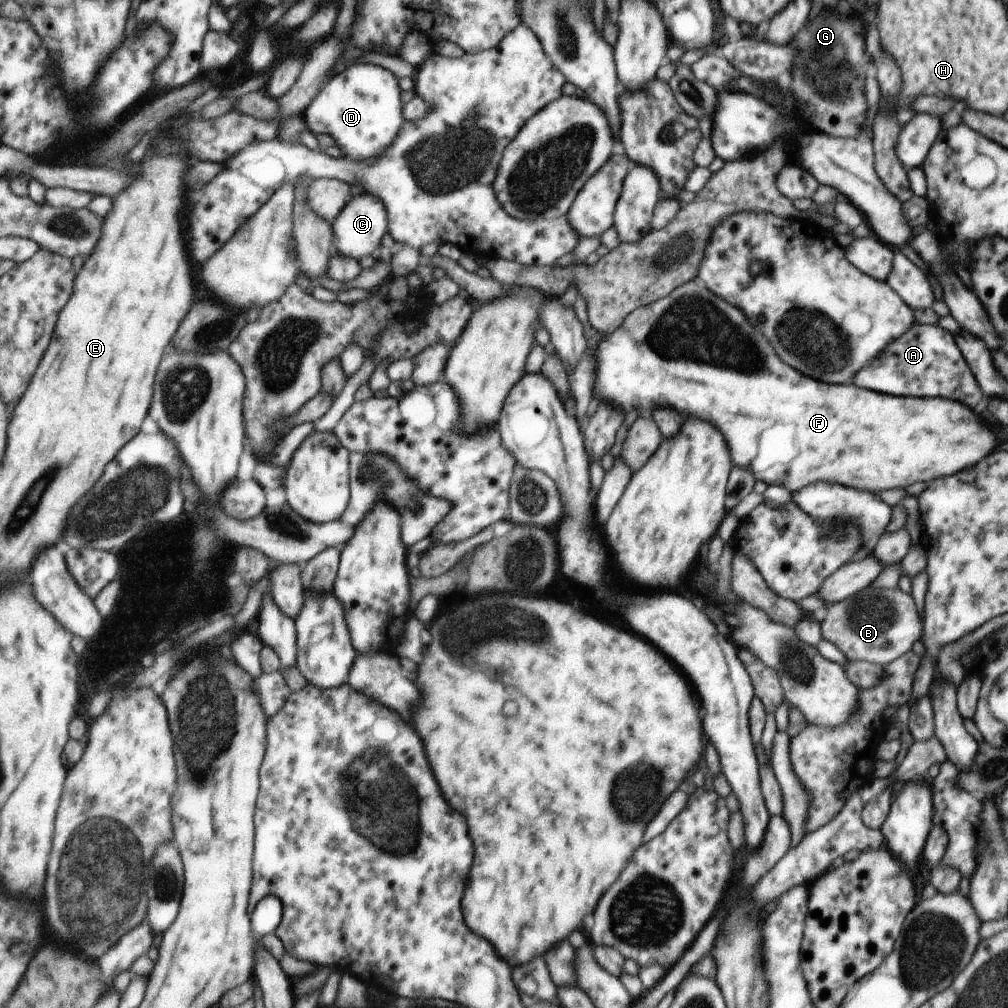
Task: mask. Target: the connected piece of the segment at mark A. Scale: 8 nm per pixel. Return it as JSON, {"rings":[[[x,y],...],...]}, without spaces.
{"rings":[[[913,323],[905,334],[889,343],[875,359],[868,360],[853,378],[853,384],[886,395],[951,398],[961,400],[961,404],[969,404],[969,408],[973,408],[983,394],[967,366],[969,364],[949,331],[935,323]]]}

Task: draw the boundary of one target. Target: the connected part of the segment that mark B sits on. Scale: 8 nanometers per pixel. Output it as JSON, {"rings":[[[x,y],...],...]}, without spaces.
{"rings":[[[865,587],[850,597],[827,605],[820,621],[820,636],[834,644],[847,661],[884,665],[904,655],[921,636],[921,618],[915,616],[911,595],[898,587]]]}

